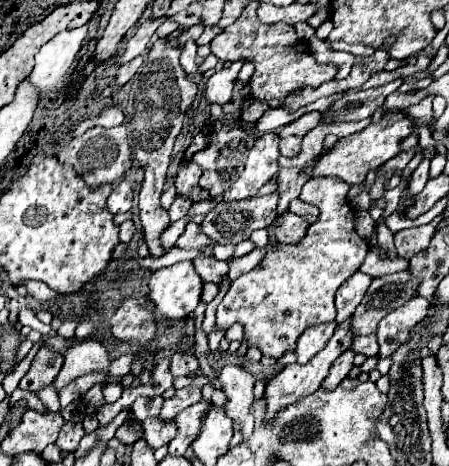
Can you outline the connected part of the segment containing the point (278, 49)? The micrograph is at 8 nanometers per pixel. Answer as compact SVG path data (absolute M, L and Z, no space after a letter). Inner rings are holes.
M250 2L240 18L230 24L228 28L222 30L212 42L212 54L222 60L238 60L246 58L254 62L256 70L250 78L250 88L252 88L252 98L258 102L266 102L270 108L280 108L282 100L290 96L290 92L296 92L296 88L318 88L322 82L334 80L338 66L336 64L320 64L314 60L314 56L308 50L296 48L296 32L292 26L278 22L278 24L262 24L256 16L258 2Z

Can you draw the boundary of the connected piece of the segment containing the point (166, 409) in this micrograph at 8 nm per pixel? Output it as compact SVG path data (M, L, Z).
M186 386L182 390L176 390L176 394L170 400L164 400L164 406L160 410L160 418L174 420L178 412L200 402L200 398L202 398L202 388L198 388L198 386Z

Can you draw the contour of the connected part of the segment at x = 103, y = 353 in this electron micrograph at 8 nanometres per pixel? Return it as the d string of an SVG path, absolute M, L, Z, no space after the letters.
M60 336L48 338L48 346L64 354L64 366L54 380L54 388L62 390L68 382L92 370L108 370L108 350L96 340L66 340Z

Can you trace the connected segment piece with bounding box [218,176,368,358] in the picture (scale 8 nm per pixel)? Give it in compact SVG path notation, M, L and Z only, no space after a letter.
M334 176L312 178L304 184L300 198L318 206L320 218L310 224L298 244L270 246L258 268L232 282L218 306L218 328L240 322L248 344L256 344L264 356L280 358L288 350L296 350L296 340L308 326L334 322L334 294L368 254L368 242L354 228L354 210L346 204L348 190L350 186Z

